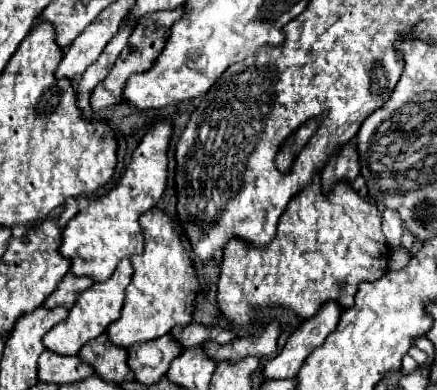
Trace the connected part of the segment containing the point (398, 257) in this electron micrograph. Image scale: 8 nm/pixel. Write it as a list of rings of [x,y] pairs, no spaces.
[[[400,247],[400,249],[392,251],[392,255],[390,255],[390,269],[392,269],[392,271],[404,269],[404,267],[408,265],[408,261],[410,261],[410,253]]]

